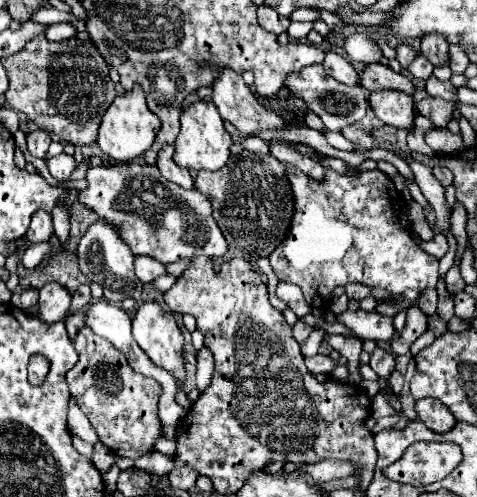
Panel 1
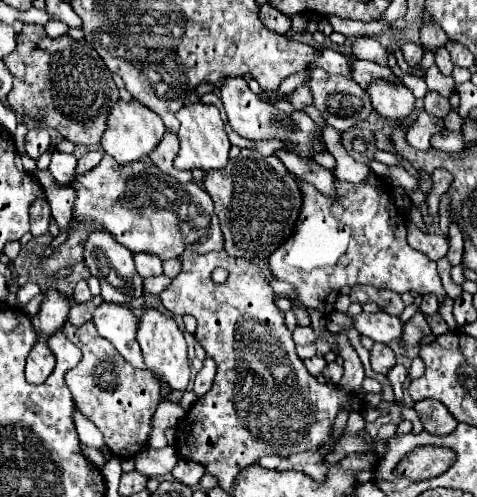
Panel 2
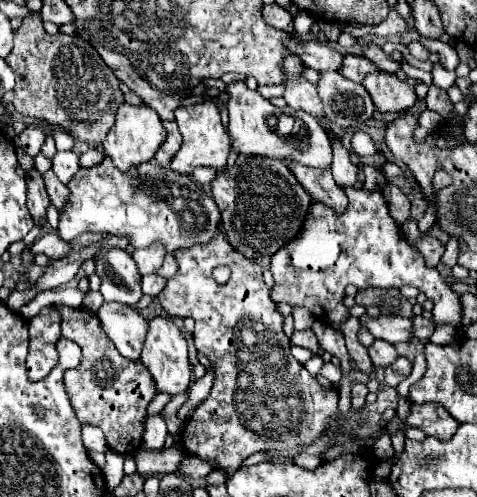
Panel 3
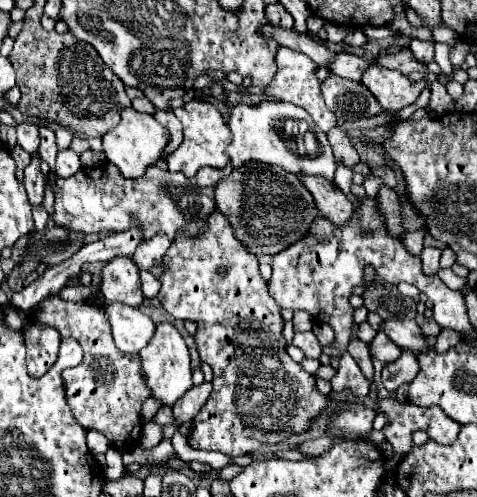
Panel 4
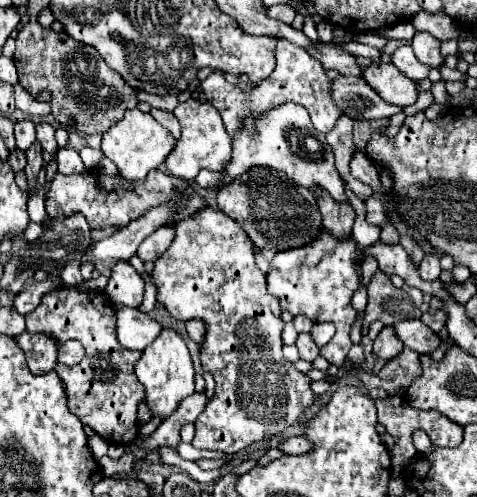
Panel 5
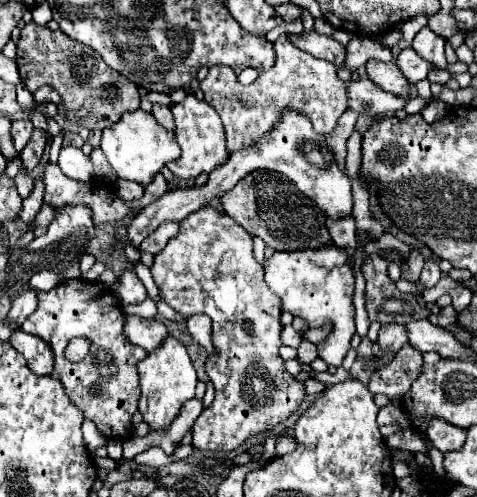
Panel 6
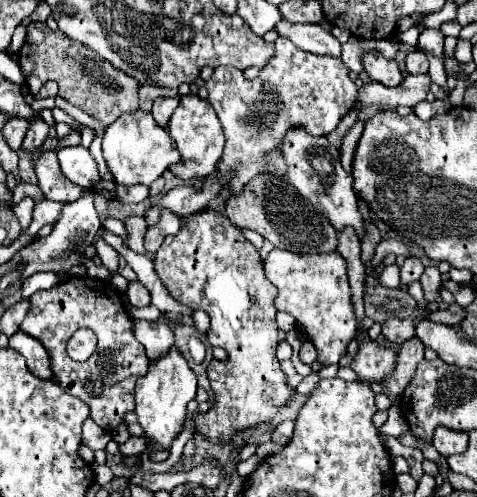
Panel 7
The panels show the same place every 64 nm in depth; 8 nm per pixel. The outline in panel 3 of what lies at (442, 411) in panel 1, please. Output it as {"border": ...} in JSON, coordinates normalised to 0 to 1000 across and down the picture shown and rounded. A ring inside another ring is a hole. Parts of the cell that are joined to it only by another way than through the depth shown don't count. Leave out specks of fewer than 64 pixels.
{"border":[[[860,813],[860,833],[851,841],[851,857],[885,861],[897,877],[910,877],[918,885],[943,885],[960,857],[922,813]]]}

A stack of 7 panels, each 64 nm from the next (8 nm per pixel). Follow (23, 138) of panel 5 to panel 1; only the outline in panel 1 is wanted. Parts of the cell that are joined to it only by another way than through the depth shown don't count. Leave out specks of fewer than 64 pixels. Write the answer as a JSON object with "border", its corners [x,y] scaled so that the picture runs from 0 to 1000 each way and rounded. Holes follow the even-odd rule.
{"border":[[[71,262],[71,266],[63,266],[55,282],[59,282],[59,306],[63,306],[67,314],[75,314],[75,318],[92,318],[96,306],[101,306],[101,294],[105,294],[105,286],[109,286],[105,270],[92,266],[92,262]]]}

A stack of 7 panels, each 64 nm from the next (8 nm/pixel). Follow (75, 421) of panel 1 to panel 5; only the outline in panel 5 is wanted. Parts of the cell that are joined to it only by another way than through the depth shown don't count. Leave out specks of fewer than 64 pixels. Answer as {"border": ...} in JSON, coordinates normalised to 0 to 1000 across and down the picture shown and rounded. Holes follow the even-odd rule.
{"border":[[[201,873],[201,877],[189,881],[189,905],[193,905],[197,922],[205,926],[205,922],[214,922],[214,918],[222,913],[222,905],[226,905],[226,889]]]}

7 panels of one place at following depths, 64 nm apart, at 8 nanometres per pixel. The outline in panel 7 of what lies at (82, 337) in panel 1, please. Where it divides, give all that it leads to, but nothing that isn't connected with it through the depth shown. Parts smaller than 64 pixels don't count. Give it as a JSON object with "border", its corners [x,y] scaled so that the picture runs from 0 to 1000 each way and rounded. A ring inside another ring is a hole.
{"border":[[[180,555],[180,559],[143,559],[138,567],[117,571],[105,584],[80,584],[59,604],[63,604],[63,624],[59,624],[55,640],[42,652],[42,664],[88,688],[88,696],[96,700],[96,708],[105,716],[105,740],[109,740],[113,761],[122,765],[122,773],[143,793],[176,805],[189,817],[189,841],[210,861],[239,865],[243,857],[252,857],[260,849],[264,829],[277,829],[277,821],[281,821],[277,789],[281,789],[285,765],[289,765],[289,757],[306,753],[310,732],[314,732],[314,724],[306,720],[302,696],[281,680],[281,660],[277,660],[281,644],[264,628],[252,588],[235,571],[226,571],[226,567],[193,563],[193,559]],[[164,660],[193,660],[201,668],[201,676],[205,676],[205,704],[180,728],[155,728],[155,724],[147,724],[143,712],[138,712],[138,704],[134,704],[143,680]]]}

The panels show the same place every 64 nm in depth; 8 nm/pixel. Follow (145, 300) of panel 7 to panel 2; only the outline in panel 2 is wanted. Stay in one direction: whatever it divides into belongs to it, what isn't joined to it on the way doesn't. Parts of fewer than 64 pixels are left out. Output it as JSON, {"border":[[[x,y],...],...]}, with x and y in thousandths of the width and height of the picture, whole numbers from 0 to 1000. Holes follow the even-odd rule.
{"border":[[[193,467],[184,475],[180,503],[176,503],[176,527],[184,531],[189,551],[210,563],[210,575],[214,575],[210,596],[218,600],[218,608],[268,612],[281,600],[298,596],[298,559],[289,555],[289,547],[281,539],[277,507],[268,499],[260,499],[256,491],[243,491],[243,483],[235,483],[235,475],[226,475],[226,467]]]}

